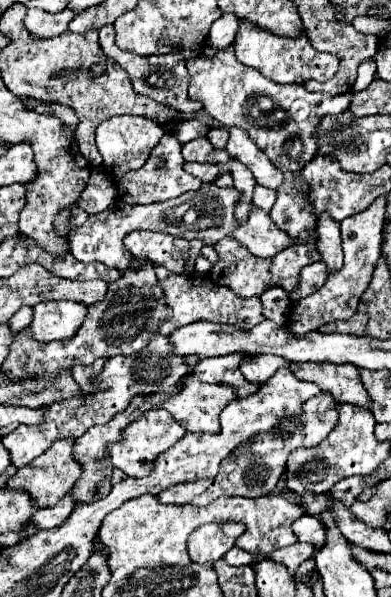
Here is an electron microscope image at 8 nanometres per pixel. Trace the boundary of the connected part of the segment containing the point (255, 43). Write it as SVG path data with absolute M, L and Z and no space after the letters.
M239 20L239 30L237 30L237 36L235 36L233 48L235 48L235 58L241 64L259 70L265 78L269 78L273 82L279 82L279 84L291 84L291 82L303 84L307 80L327 82L327 80L333 78L333 74L339 68L337 56L315 50L305 32L297 38L277 36L271 30L255 26L249 20Z

